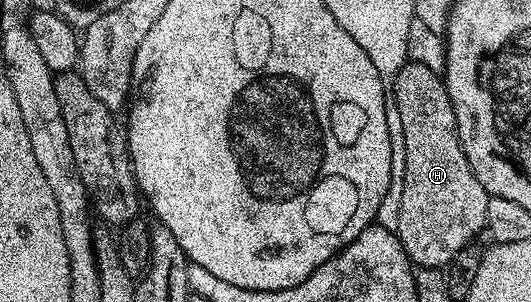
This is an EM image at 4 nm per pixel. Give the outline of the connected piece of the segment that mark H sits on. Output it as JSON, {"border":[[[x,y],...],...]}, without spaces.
{"border":[[[411,62],[404,64],[390,81],[390,96],[394,101],[394,115],[402,118],[402,138],[406,138],[406,178],[398,190],[400,209],[396,212],[394,228],[413,265],[443,269],[451,265],[458,250],[473,243],[477,239],[476,235],[485,231],[489,194],[482,182],[474,178],[470,162],[466,162],[466,154],[456,129],[454,106],[450,106],[450,94],[441,73],[430,70],[430,66]]]}

